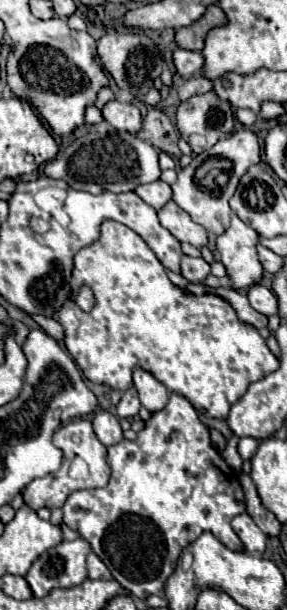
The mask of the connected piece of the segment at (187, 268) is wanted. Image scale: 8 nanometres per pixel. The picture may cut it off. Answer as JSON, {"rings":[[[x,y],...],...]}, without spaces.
{"rings":[[[183,256],[181,258],[181,274],[189,282],[201,282],[201,280],[205,280],[209,276],[209,264],[203,258]]]}

